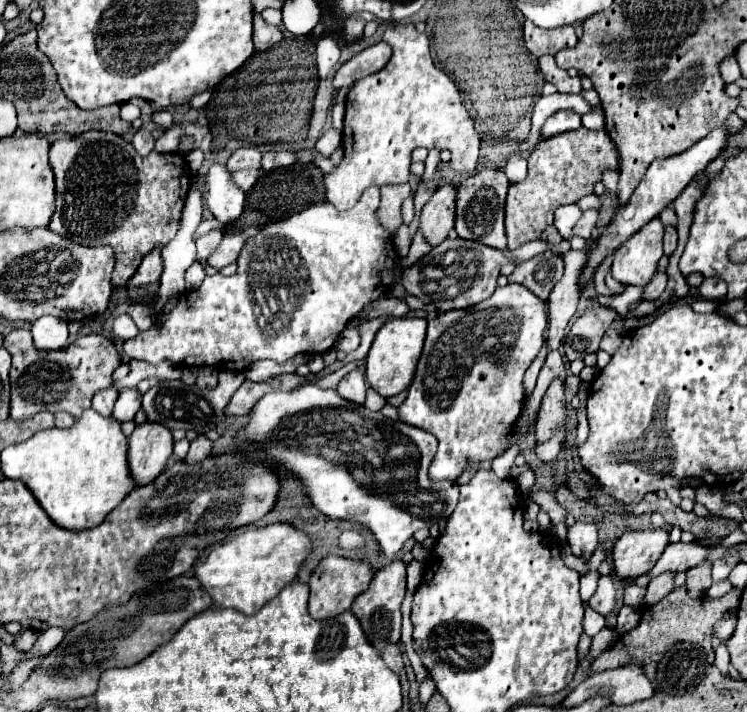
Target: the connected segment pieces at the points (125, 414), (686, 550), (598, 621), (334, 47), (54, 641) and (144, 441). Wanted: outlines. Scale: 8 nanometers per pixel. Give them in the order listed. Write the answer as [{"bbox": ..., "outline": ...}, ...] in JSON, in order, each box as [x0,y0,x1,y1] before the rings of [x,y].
[{"bbox":[114,387,142,421],"outline":[[[134,387],[134,389],[122,389],[120,391],[120,397],[116,401],[116,407],[114,407],[114,419],[116,421],[132,421],[134,415],[138,413],[142,405],[142,393]]]},{"bbox":[648,541,730,579],"outline":[[[696,541],[694,543],[670,543],[666,547],[666,551],[662,553],[662,557],[658,559],[656,567],[648,573],[650,579],[658,577],[660,573],[664,571],[688,571],[692,567],[696,567],[698,563],[702,563],[704,559],[718,559],[722,557],[724,553],[728,553],[730,547],[718,547],[718,549],[706,549],[702,545],[698,545]]]},{"bbox":[582,607,604,637],"outline":[[[586,607],[586,615],[584,615],[584,623],[582,625],[584,625],[584,633],[588,637],[594,637],[604,627],[604,617],[598,615],[594,609]]]},{"bbox":[316,36,340,79],"outline":[[[323,36],[316,41],[316,63],[320,79],[326,79],[330,69],[340,59],[340,45],[331,36]]]},{"bbox":[24,629,64,661],"outline":[[[46,629],[38,635],[34,647],[24,653],[24,661],[30,657],[30,655],[48,655],[52,649],[56,649],[60,645],[60,641],[64,639],[64,631],[62,629]]]},{"bbox":[128,423,174,485],"outline":[[[142,423],[130,435],[128,461],[132,477],[138,485],[146,485],[154,481],[166,467],[172,455],[174,439],[168,427],[158,423]]]}]

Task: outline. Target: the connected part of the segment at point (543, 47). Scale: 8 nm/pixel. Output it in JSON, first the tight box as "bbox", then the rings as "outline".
{"bbox":[524,23,576,55],"outline":[[[524,23],[524,41],[532,55],[556,55],[560,49],[576,45],[576,33],[572,25],[564,25],[558,29],[540,29],[534,23]]]}

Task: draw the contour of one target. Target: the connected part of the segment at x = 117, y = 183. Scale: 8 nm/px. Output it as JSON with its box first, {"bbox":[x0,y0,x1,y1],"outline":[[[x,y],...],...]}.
{"bbox":[50,131,192,285],"outline":[[[88,131],[72,139],[58,139],[50,147],[50,167],[56,177],[56,211],[50,219],[50,229],[80,245],[110,245],[116,253],[112,285],[126,285],[136,273],[142,257],[152,249],[164,247],[178,231],[182,207],[188,195],[192,171],[180,153],[152,151],[140,157],[130,141],[114,133]]]}

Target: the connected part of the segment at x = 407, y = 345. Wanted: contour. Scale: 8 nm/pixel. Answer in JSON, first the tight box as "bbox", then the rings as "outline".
{"bbox":[366,317,426,397],"outline":[[[392,317],[382,325],[366,357],[366,379],[376,393],[380,393],[382,397],[390,397],[410,387],[414,377],[414,367],[418,365],[418,355],[422,355],[424,337],[426,337],[426,319]]]}

